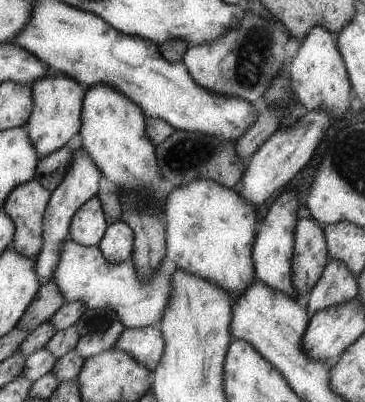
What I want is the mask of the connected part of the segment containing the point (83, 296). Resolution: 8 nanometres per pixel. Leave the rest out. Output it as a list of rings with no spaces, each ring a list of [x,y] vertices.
[[[72,238],[60,250],[60,262],[50,280],[61,291],[66,303],[80,302],[87,310],[111,309],[125,329],[157,326],[173,296],[171,276],[165,274],[162,267],[151,277],[145,277],[139,274],[132,259],[113,264],[105,258],[98,245],[86,247]]]

